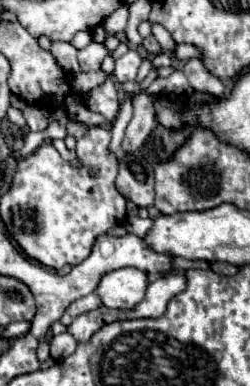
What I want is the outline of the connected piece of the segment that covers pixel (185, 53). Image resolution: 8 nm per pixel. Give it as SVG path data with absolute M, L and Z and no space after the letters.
M177 45L177 49L173 51L173 55L179 59L179 61L187 61L187 59L193 59L193 57L201 57L199 51L193 47L193 45Z

